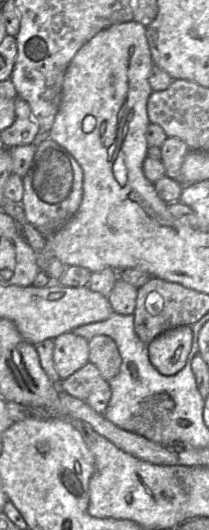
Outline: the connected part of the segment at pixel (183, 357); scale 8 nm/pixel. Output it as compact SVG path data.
M189 325L160 334L147 345L151 364L162 375L175 375L186 364L192 340L193 333Z

